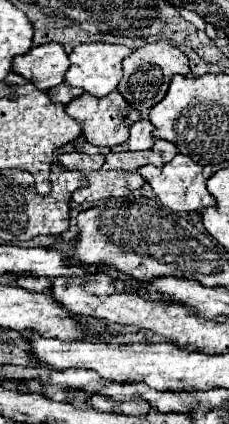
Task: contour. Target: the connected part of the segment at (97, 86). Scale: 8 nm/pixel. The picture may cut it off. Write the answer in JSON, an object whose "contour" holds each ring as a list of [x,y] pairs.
{"contour":[[[80,43],[70,53],[70,69],[64,83],[82,87],[94,97],[104,97],[118,87],[122,59],[130,53],[132,49],[116,43]]]}

